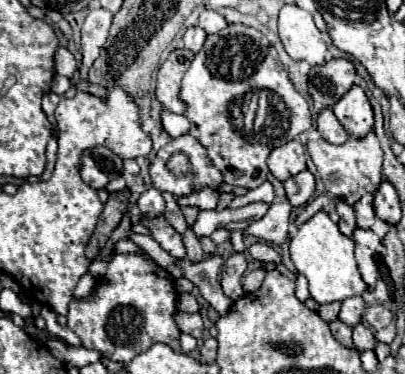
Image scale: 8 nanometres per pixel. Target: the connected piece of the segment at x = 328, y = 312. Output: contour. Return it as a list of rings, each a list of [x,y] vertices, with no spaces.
[[[308,299],[308,301],[306,301],[306,307],[312,309],[312,311],[316,311],[316,313],[326,321],[326,323],[334,321],[334,319],[338,317],[338,311],[340,311],[340,303],[338,303],[338,301],[336,301],[336,303],[320,305],[320,303],[316,303],[314,299]]]

